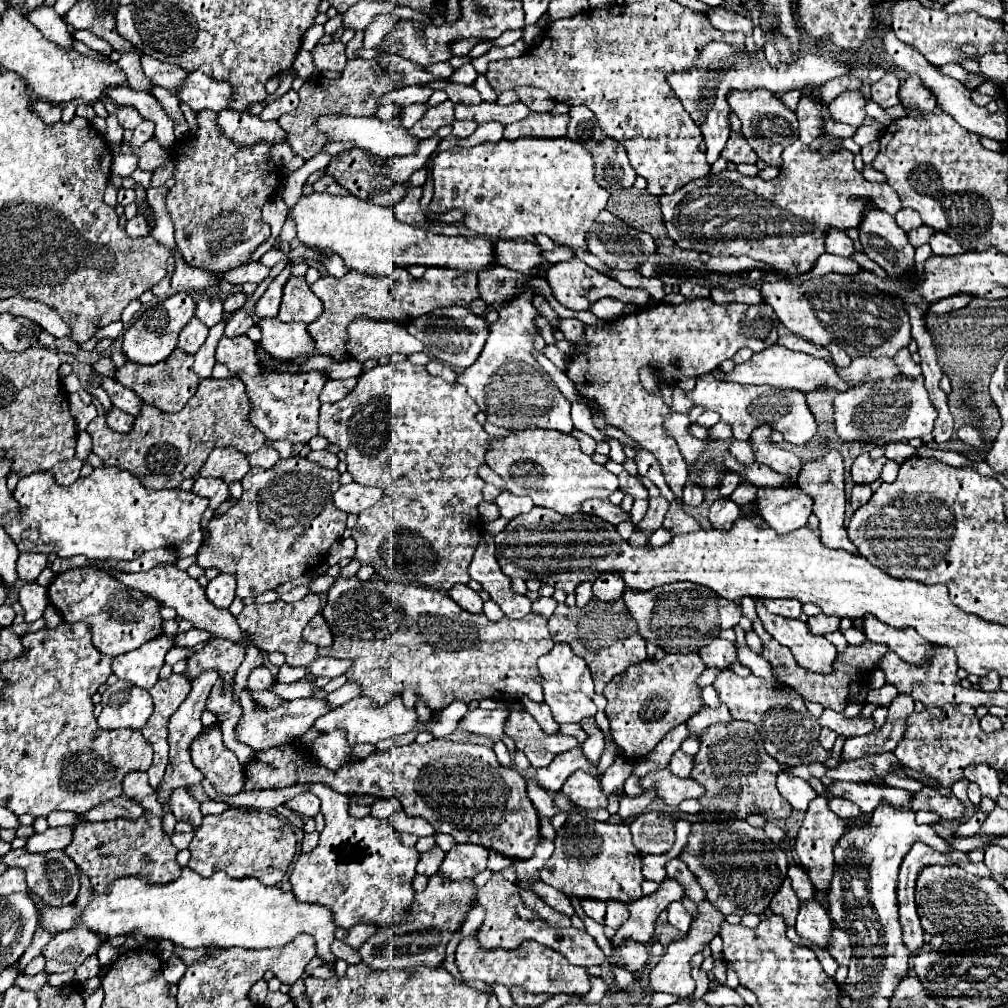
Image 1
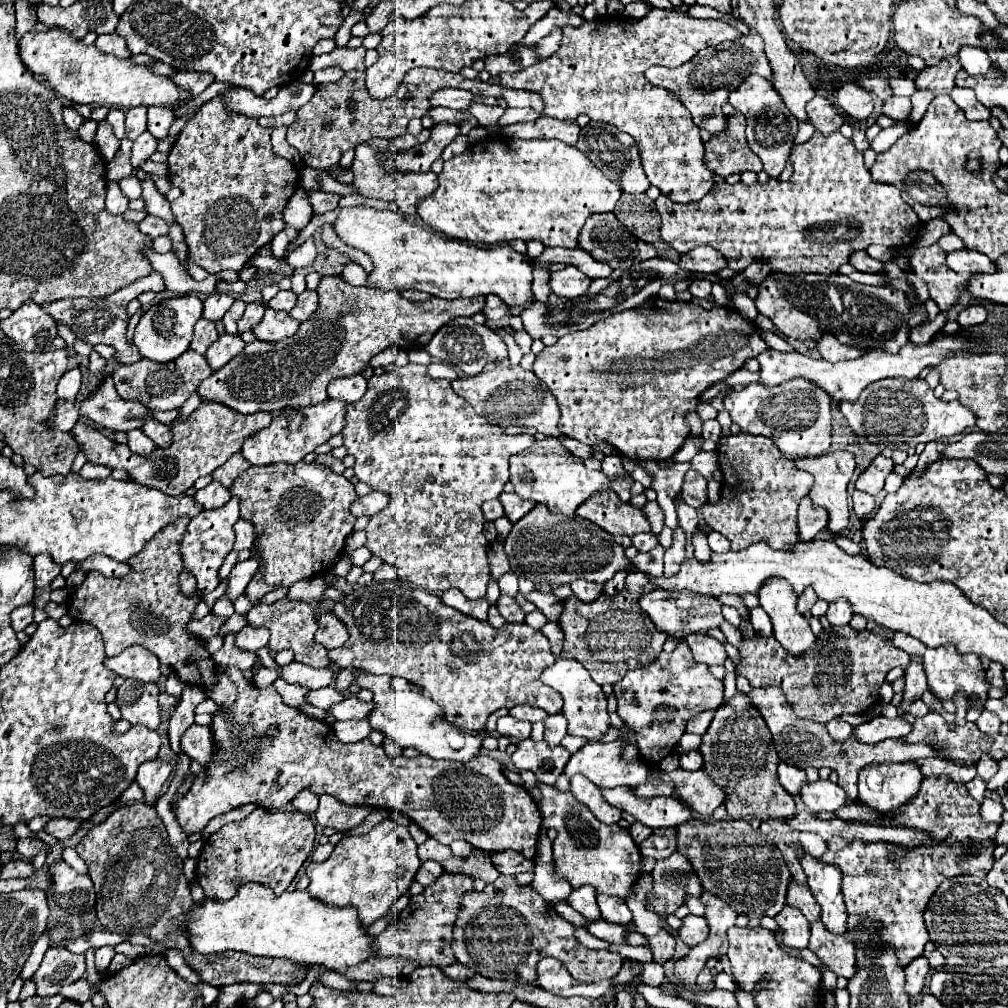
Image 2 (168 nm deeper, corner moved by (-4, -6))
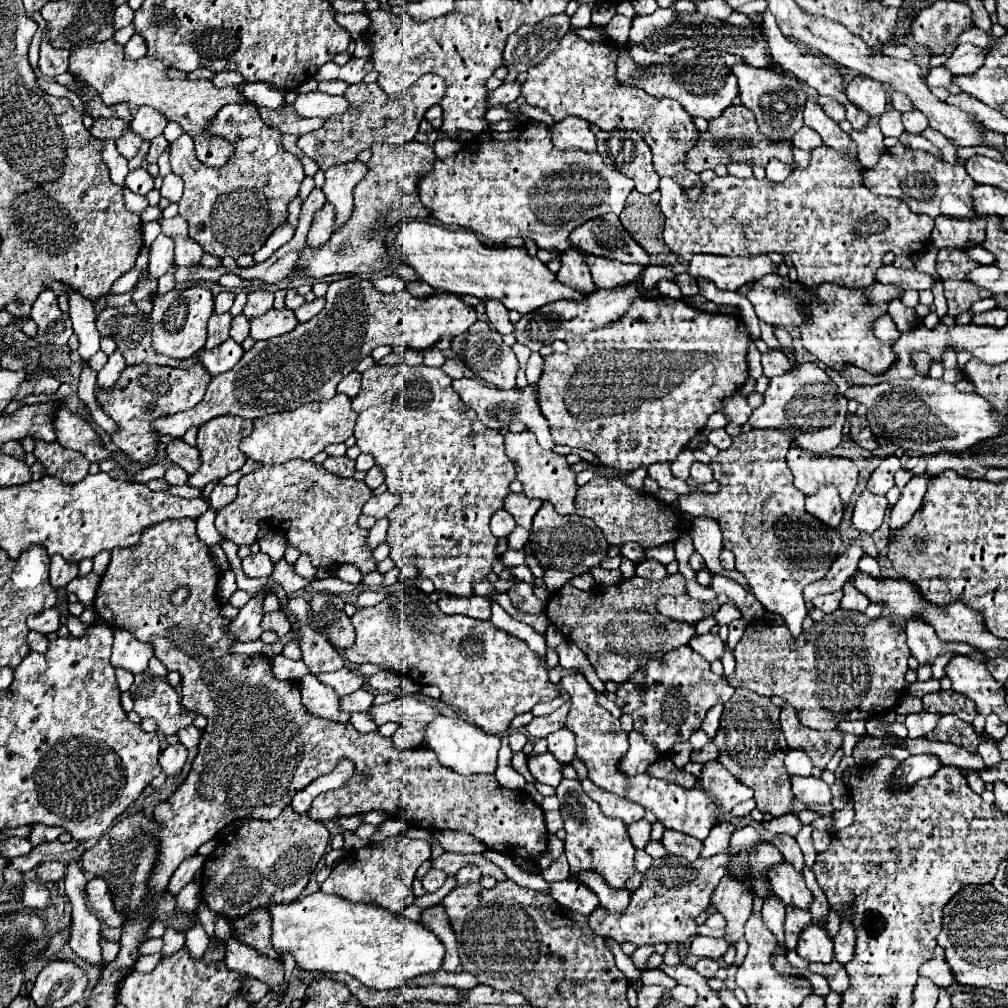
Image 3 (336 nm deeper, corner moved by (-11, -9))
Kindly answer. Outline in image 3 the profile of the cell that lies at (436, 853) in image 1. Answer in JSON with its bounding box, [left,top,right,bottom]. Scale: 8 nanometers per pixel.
[422,869,446,893]

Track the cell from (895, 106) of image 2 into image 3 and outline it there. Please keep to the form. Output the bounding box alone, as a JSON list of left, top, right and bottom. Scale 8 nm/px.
[902,109,928,133]

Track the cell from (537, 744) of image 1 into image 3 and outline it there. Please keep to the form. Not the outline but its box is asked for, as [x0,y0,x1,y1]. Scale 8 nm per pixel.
[528,753,564,787]

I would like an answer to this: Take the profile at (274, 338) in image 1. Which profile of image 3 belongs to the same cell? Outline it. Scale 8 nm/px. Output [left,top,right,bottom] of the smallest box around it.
[250,309,298,341]

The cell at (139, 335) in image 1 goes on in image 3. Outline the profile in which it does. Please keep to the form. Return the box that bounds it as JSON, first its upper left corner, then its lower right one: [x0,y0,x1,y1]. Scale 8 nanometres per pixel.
[150,287,214,359]

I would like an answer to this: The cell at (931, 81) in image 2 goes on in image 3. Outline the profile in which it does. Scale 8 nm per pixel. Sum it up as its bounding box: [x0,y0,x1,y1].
[944,43,988,77]

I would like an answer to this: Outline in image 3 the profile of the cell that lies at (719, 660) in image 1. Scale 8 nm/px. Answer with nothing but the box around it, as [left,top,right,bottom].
[688,635,724,663]

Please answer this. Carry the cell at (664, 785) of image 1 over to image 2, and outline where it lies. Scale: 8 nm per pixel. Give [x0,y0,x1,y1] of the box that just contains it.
[659,768,725,816]

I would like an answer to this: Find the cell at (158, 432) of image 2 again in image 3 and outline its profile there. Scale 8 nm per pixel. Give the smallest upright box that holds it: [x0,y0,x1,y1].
[166,439,200,473]

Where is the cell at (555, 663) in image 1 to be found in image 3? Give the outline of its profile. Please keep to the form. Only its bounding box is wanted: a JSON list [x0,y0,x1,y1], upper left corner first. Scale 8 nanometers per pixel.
[560,671,720,839]

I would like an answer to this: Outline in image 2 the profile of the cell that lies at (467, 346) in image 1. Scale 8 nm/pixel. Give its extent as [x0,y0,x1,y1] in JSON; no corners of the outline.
[425,318,507,376]

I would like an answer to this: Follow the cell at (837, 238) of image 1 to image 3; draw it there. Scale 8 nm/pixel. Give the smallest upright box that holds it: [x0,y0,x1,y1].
[876,265,934,291]

